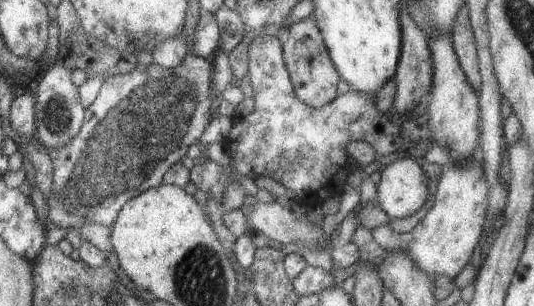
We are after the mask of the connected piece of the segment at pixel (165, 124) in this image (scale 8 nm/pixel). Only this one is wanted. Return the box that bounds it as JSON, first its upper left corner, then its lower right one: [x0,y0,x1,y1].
[45,52,216,229]

